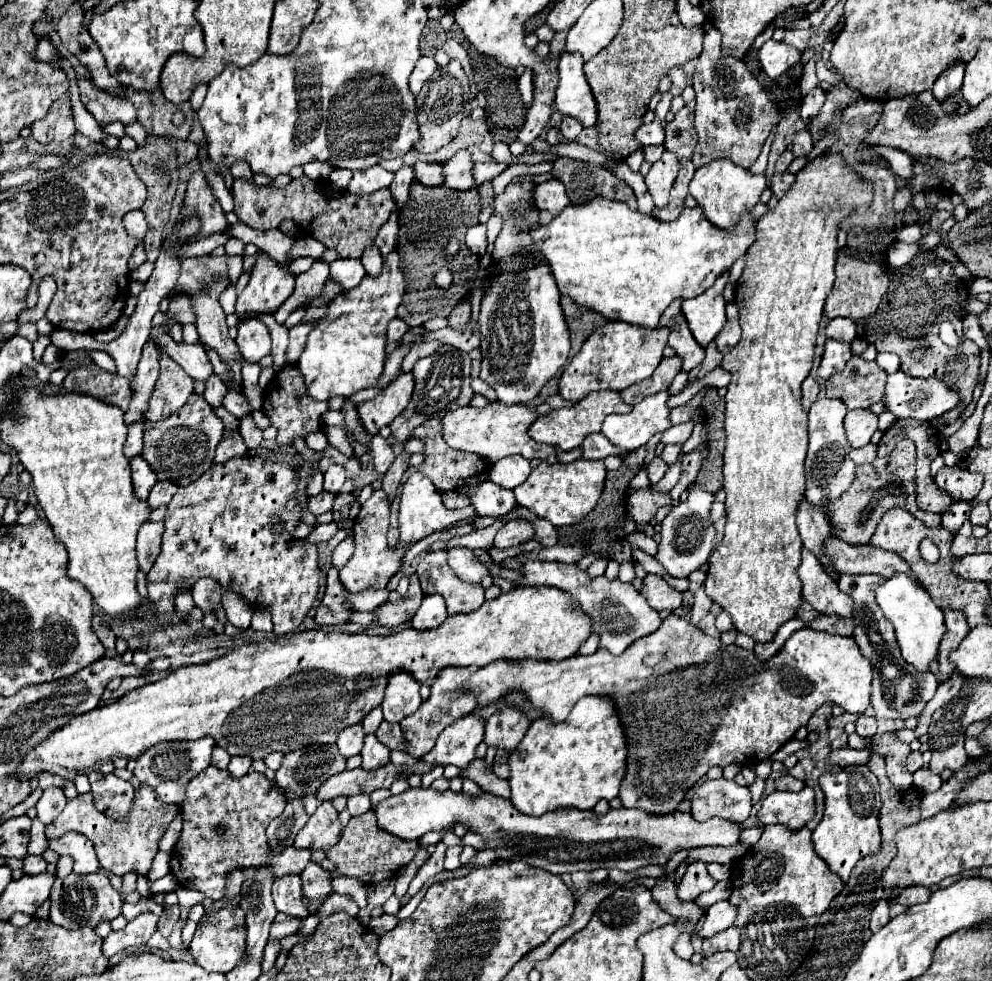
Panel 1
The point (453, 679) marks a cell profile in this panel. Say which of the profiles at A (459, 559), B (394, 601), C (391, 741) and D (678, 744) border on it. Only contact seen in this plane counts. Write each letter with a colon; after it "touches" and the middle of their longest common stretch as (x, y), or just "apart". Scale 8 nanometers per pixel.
A: apart
B: apart
C: touches (402, 736)
D: touches (470, 692)

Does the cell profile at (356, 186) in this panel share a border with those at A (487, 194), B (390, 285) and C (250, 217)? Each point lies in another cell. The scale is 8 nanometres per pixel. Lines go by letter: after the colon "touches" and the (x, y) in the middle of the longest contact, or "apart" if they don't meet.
A: apart
B: apart
C: touches (366, 193)

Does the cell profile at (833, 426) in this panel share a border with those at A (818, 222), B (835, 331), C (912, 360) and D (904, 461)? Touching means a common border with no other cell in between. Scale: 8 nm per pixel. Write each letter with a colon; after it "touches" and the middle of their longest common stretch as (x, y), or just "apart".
A: touches (806, 455)
B: apart
C: apart
D: touches (842, 493)

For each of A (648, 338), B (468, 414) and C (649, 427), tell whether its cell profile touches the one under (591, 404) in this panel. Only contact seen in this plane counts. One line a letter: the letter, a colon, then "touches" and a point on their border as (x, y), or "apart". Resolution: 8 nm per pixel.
A: touches (597, 390)
B: touches (534, 439)
C: touches (614, 413)

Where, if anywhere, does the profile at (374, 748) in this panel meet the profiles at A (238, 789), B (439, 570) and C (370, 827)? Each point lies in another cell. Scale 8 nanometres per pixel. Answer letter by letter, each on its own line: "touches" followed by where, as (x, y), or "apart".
A: apart
B: apart
C: apart

